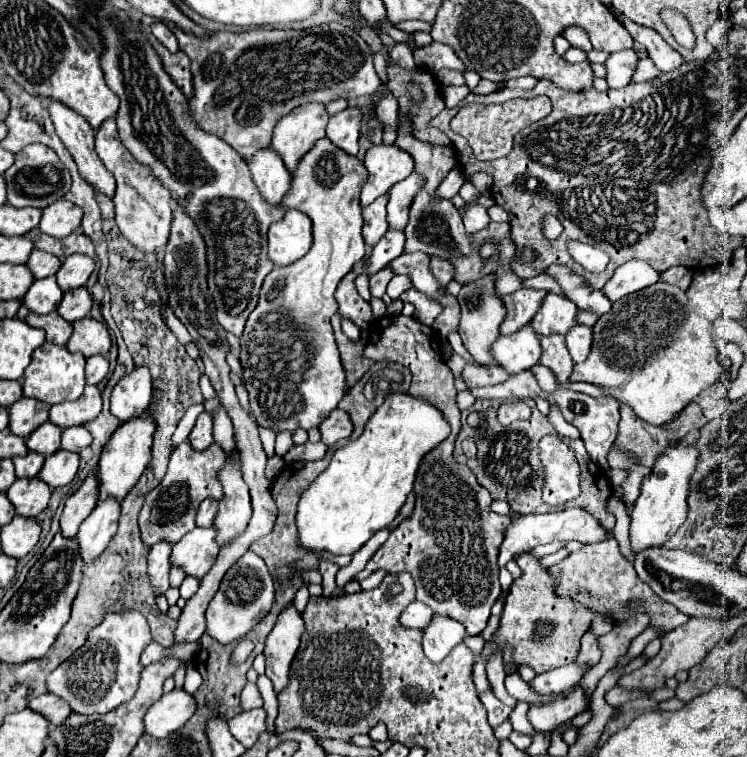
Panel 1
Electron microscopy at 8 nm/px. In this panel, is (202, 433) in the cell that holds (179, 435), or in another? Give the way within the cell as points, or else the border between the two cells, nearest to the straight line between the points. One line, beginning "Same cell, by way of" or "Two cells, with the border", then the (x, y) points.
Two cells, with the border (188, 440), (188, 437), (190, 436), (190, 433), (192, 432), (194, 425), (196, 424), (197, 416), (202, 411), (205, 410)

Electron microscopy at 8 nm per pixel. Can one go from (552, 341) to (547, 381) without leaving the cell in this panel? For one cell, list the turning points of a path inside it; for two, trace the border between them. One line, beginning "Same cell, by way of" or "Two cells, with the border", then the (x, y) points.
Two cells, with the border (539, 362), (543, 366), (548, 367), (548, 369), (551, 369), (554, 372), (555, 378), (557, 379), (559, 385)

